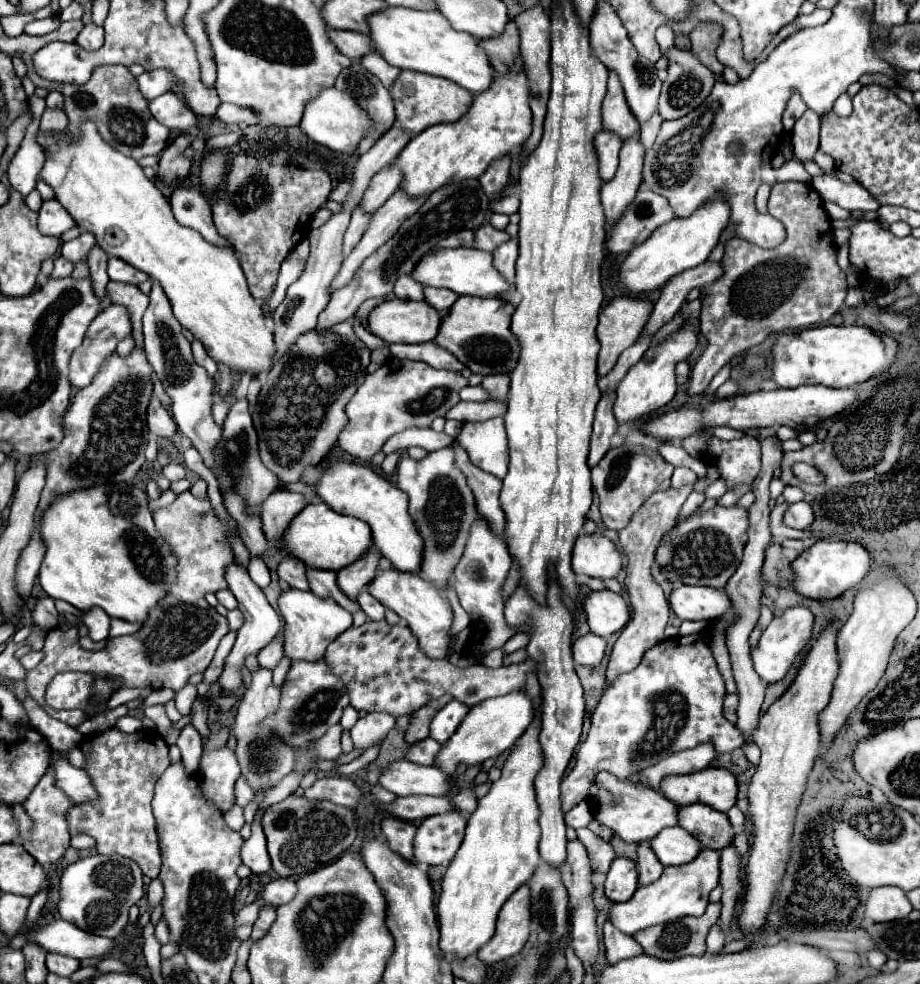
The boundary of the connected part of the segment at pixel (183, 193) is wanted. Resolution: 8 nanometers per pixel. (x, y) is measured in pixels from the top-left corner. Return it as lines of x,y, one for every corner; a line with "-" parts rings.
180,185
172,191
170,205
172,205
174,217
178,219
178,223
196,229
208,243
216,247
230,247
230,243
226,243
226,239
218,235
212,223
210,205
200,191
192,189
190,185

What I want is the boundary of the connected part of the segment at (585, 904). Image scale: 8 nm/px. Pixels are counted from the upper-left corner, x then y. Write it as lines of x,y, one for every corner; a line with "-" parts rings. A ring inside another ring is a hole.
570,841
568,843
568,859
562,865
562,881
568,889
568,897
570,897
570,925
572,925
572,941
570,947
574,949
576,957
594,967
598,961
598,949
600,949
600,939
598,939
598,927
596,927
596,907
594,907
594,899
592,899
592,869
588,863
588,855
586,849
580,841

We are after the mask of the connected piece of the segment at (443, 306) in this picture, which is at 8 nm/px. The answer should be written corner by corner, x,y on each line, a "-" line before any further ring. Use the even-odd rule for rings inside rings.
424,287
424,297
426,301
436,307
440,313
446,313
454,301
458,299
458,295
454,291
448,291
448,289
434,289
434,287

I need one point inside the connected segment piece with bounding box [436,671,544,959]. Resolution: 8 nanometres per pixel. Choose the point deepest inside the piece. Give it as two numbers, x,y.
499,853

